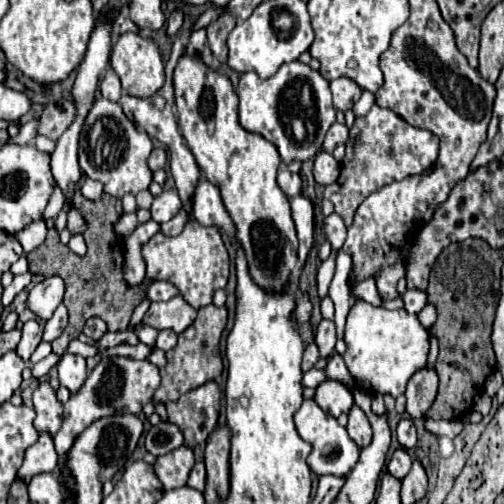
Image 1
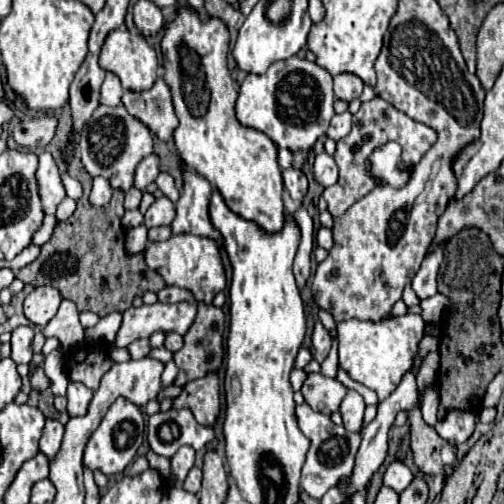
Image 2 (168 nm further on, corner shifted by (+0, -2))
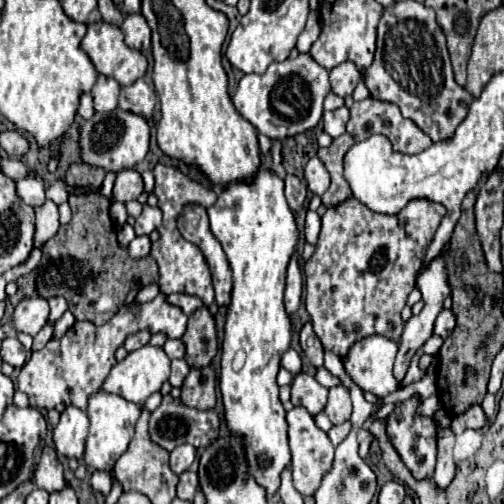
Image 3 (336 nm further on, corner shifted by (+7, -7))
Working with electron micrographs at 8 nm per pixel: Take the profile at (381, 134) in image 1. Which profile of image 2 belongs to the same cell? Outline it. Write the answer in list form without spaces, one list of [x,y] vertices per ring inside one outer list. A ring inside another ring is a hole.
[[[375,97],[369,103],[361,103],[361,109],[353,115],[353,129],[347,137],[337,141],[337,149],[335,149],[335,163],[339,167],[339,181],[333,187],[327,187],[323,191],[323,197],[327,199],[329,205],[329,213],[335,215],[343,215],[355,201],[359,201],[363,195],[367,195],[373,187],[377,187],[377,183],[367,177],[367,155],[371,155],[371,151],[387,141],[397,141],[403,149],[403,165],[405,167],[413,167],[415,163],[421,161],[421,157],[433,147],[433,143],[437,141],[437,133],[423,125],[413,121],[411,117],[407,117],[403,111],[395,109],[391,103]]]

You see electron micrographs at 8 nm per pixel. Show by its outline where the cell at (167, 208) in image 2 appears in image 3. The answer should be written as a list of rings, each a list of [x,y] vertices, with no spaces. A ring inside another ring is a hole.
[[[146,204],[142,208],[142,214],[136,218],[136,224],[134,224],[136,236],[150,234],[152,230],[158,230],[160,224],[162,224],[162,210],[160,208],[152,208],[152,206]]]

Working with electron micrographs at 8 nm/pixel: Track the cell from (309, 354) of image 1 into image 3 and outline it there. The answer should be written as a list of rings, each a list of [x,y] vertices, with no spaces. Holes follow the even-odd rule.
[[[290,348],[284,356],[282,356],[282,362],[280,362],[288,372],[292,372],[292,374],[296,374],[296,372],[300,372],[300,356]]]

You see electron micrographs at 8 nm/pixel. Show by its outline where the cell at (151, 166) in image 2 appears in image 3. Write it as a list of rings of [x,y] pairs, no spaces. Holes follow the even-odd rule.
[[[122,170],[116,176],[114,182],[114,190],[112,190],[112,198],[118,202],[128,202],[128,200],[136,200],[142,194],[142,176],[138,170]]]

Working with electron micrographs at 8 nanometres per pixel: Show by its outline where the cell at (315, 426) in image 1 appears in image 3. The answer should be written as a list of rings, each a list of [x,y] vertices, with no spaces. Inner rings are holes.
[[[292,408],[286,414],[288,420],[288,440],[290,440],[290,452],[292,452],[292,474],[294,474],[294,486],[302,496],[314,496],[316,488],[320,488],[320,480],[324,478],[324,472],[332,468],[336,446],[328,440],[328,434],[322,432],[314,418],[308,414],[306,408]]]

